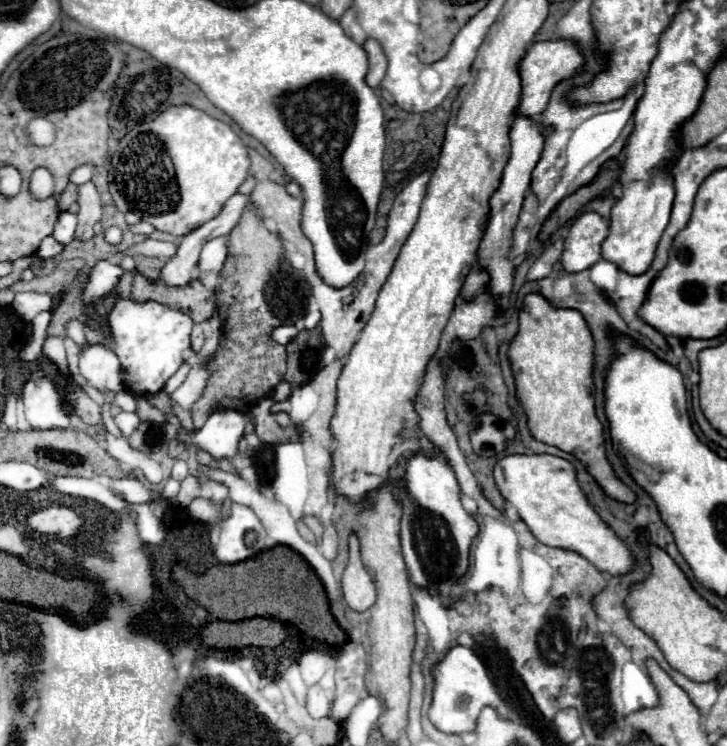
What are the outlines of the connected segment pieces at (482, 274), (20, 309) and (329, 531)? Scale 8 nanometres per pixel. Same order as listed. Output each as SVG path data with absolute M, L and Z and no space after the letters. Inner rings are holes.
M470 271L468 277L466 277L466 283L462 285L460 289L460 299L462 301L472 301L478 293L482 293L486 289L486 283L488 283L488 273L486 271Z
M16 293L16 299L12 307L24 321L32 321L40 311L50 311L54 303L54 295L42 295L42 293Z
M328 525L324 529L324 535L322 535L322 543L318 545L320 553L328 559L328 561L334 561L336 555L338 555L338 535L336 535L336 529L334 525Z

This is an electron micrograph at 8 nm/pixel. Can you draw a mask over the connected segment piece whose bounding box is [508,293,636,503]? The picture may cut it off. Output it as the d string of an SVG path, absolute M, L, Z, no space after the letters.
M530 293L520 311L520 331L514 337L508 357L516 379L516 395L528 415L530 433L566 453L576 455L604 493L620 503L634 503L636 495L612 471L606 459L604 427L594 409L594 339L584 317L574 309L556 309L542 295Z

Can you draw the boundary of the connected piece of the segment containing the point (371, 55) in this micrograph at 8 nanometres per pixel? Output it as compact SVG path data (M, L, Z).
M368 39L364 43L364 49L366 49L366 55L368 55L368 75L366 75L366 83L376 89L380 85L380 81L384 79L384 73L386 73L386 57L384 57L384 51L382 47L374 41L374 39Z

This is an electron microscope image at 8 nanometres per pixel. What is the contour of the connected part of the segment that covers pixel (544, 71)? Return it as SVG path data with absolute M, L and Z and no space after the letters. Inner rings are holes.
M542 41L542 43L532 43L532 47L522 55L518 63L518 73L520 73L520 85L522 85L522 95L516 113L524 117L538 117L544 107L548 105L550 93L554 85L566 77L572 77L574 73L580 71L582 67L582 55L576 49L574 43L570 41Z

